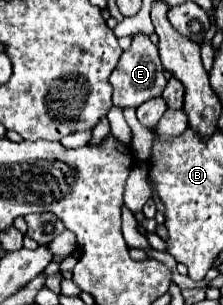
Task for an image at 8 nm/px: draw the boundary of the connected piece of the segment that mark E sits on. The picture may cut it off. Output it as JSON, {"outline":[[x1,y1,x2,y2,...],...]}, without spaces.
{"outline":[[133,35,131,47,123,51,109,81,113,85,113,105,117,107,139,107,141,103,159,97,167,85,167,79,163,75,163,65,157,53,157,45,153,45,145,35]]}

